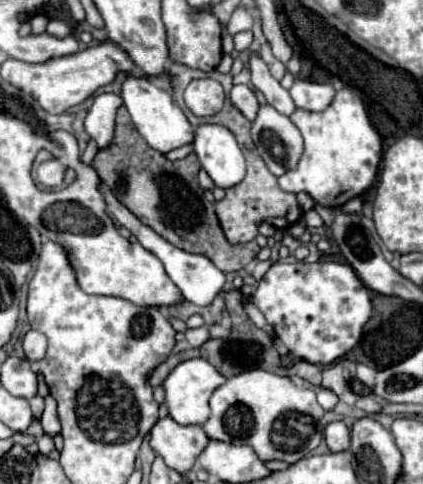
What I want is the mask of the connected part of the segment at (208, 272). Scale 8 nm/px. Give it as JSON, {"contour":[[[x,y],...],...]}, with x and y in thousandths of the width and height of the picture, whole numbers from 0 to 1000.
{"contour":[[[236,372],[236,380],[232,380],[232,393],[241,397],[241,405],[246,405],[246,413],[251,413],[255,438],[279,455],[279,463],[293,467],[293,471],[303,471],[303,475],[326,492],[326,500],[331,500],[345,517],[364,521],[364,525],[383,537],[383,545],[388,545],[388,554],[392,554],[392,566],[397,566],[402,579],[426,595],[430,612],[435,612],[444,624],[468,628],[468,632],[492,632],[492,628],[511,616],[511,607],[525,599],[525,591],[530,591],[530,583],[534,583],[534,566],[530,566],[520,554],[511,554],[496,533],[487,533],[487,529],[478,529],[478,525],[449,525],[449,521],[426,517],[426,512],[407,508],[402,500],[392,500],[392,496],[388,496],[383,488],[374,488],[359,471],[340,467],[298,426],[288,426],[288,421],[274,413],[274,405],[265,401],[265,393],[260,393],[241,372]]]}

